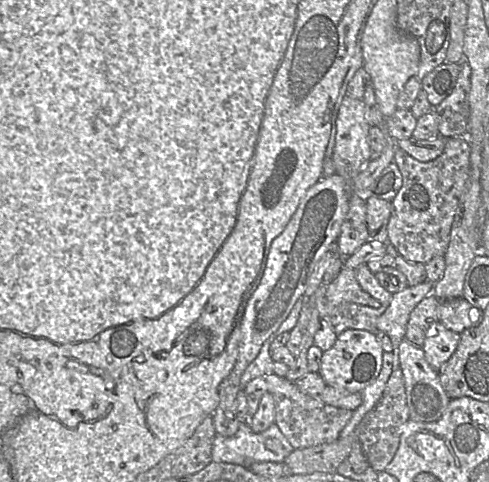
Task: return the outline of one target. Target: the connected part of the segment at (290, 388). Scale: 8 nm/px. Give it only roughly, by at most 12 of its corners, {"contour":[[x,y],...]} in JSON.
{"contour":[[262,375],[242,389],[249,417],[270,393],[294,449],[338,439],[353,412]]}

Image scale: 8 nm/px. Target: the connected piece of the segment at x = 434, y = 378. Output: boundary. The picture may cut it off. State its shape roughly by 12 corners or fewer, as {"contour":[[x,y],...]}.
{"contour":[[397,347],[409,419],[432,422],[451,400],[422,347]]}

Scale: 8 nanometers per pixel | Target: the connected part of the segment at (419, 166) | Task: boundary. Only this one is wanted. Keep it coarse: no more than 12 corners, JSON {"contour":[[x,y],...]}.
{"contour":[[447,139],[421,162],[394,154],[403,183],[388,243],[427,263],[443,256],[462,212],[470,146]]}

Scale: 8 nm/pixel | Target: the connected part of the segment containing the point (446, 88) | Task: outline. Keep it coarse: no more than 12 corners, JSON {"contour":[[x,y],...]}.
{"contour":[[444,63],[421,79],[433,107],[452,93],[460,64]]}

